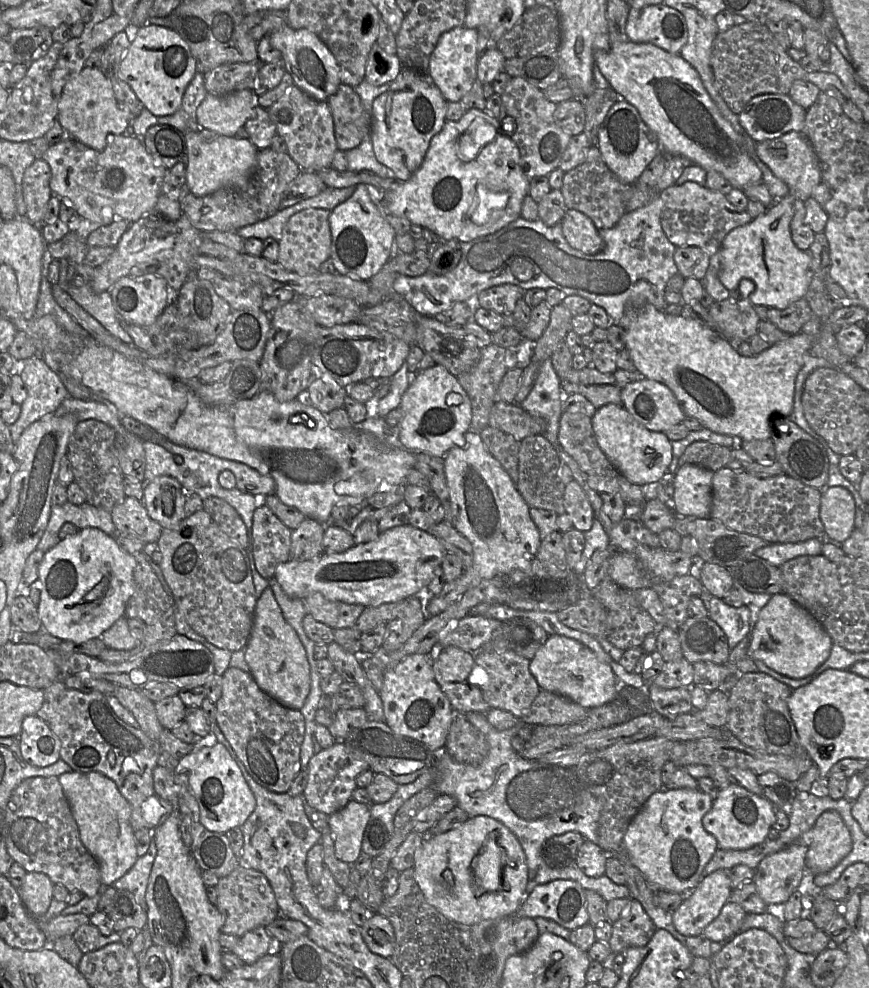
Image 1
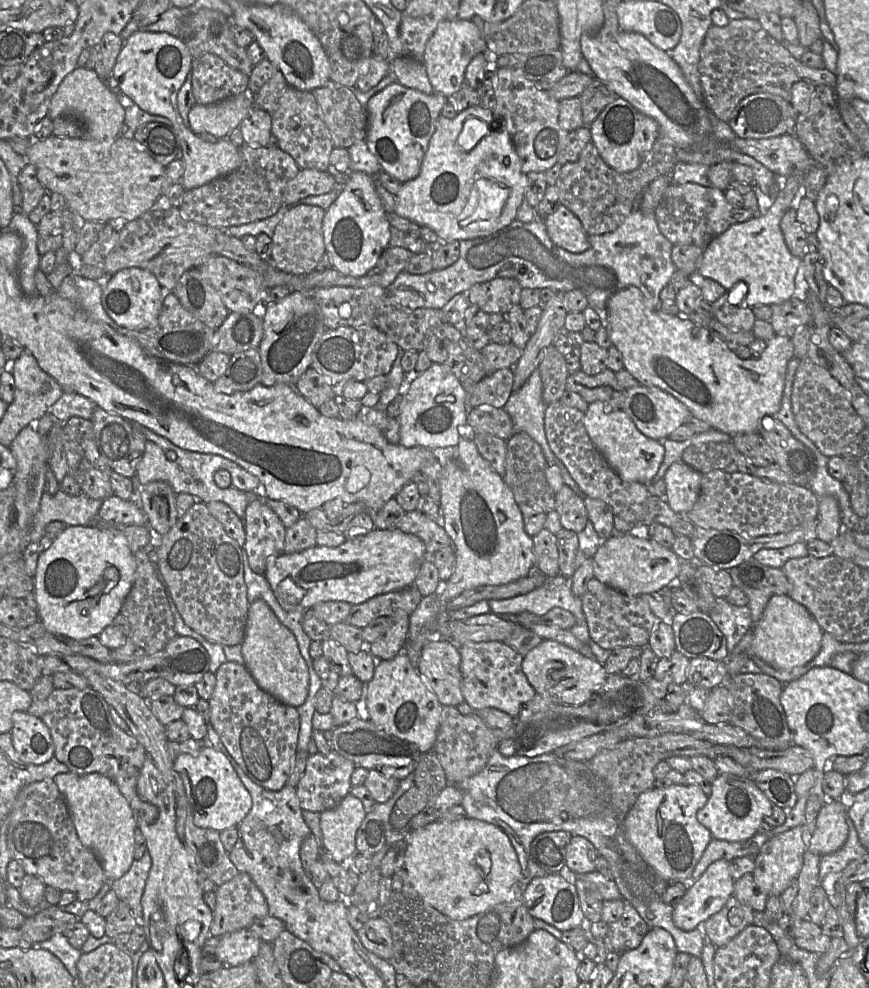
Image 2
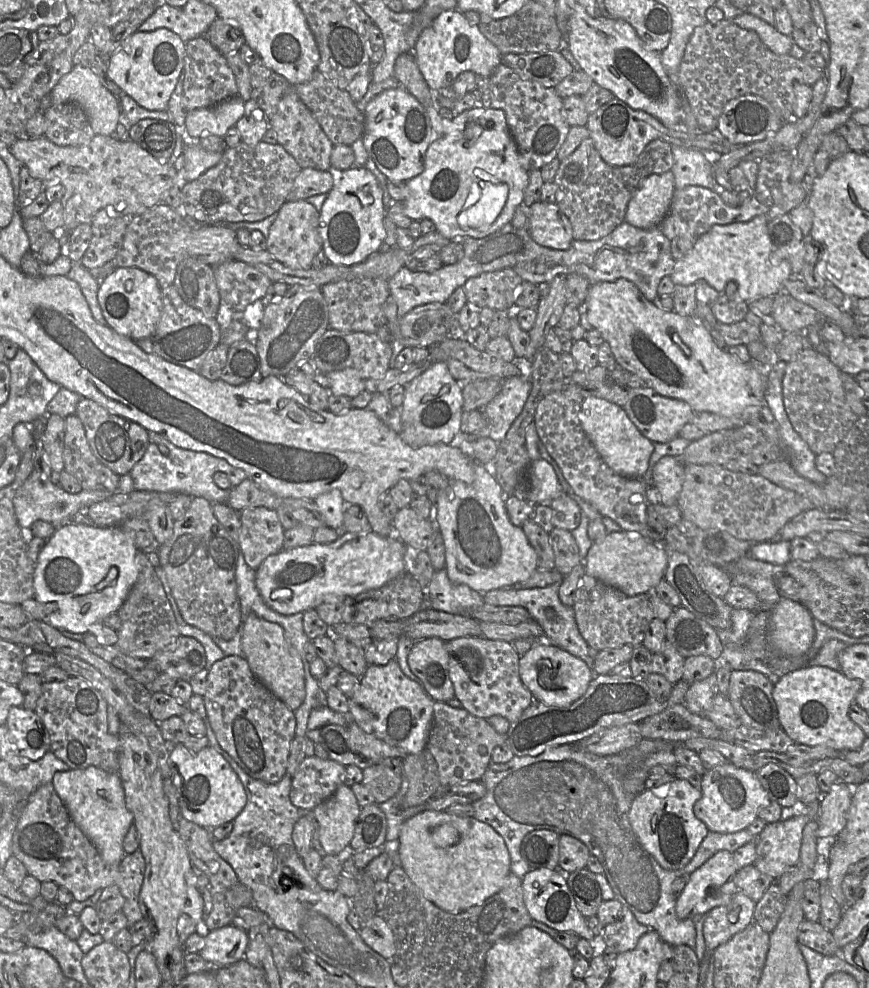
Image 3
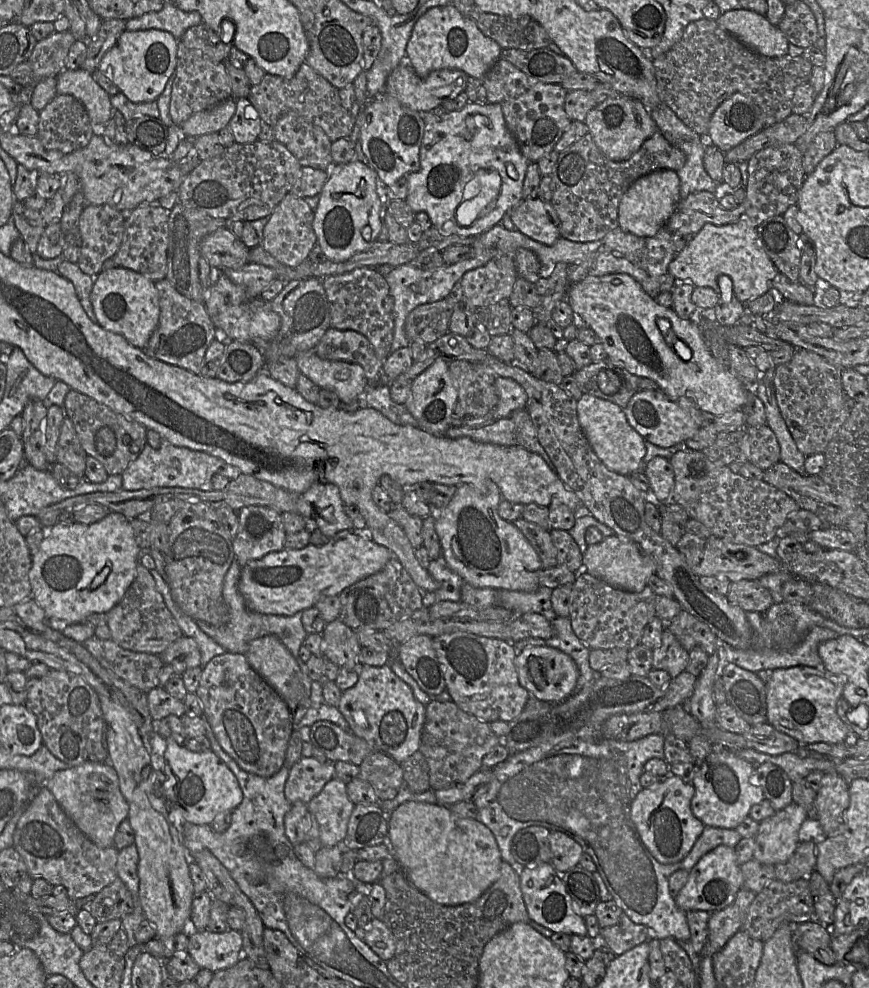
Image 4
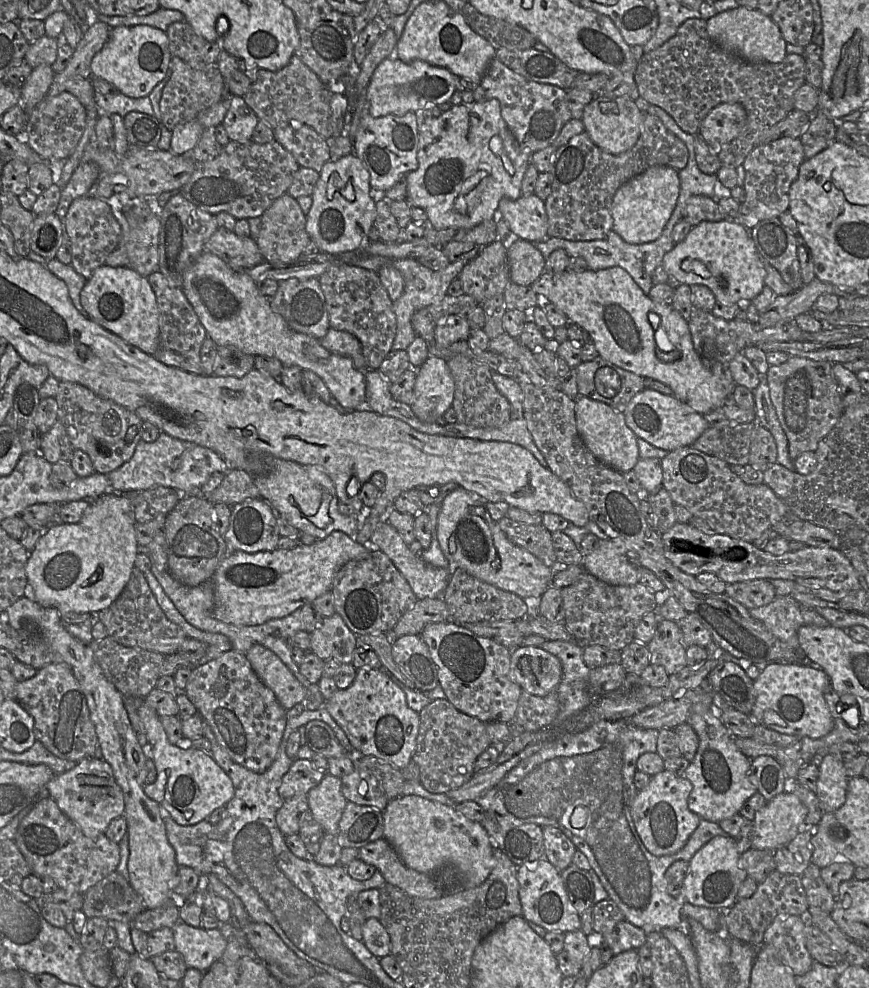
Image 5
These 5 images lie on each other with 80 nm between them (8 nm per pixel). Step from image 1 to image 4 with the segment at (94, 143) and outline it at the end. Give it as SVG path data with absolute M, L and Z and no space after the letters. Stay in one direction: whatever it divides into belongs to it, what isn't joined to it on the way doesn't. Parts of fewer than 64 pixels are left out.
M64 69L57 76L56 93L71 95L79 100L90 120L93 134L101 135L101 129L112 118L113 109L110 96L83 69Z

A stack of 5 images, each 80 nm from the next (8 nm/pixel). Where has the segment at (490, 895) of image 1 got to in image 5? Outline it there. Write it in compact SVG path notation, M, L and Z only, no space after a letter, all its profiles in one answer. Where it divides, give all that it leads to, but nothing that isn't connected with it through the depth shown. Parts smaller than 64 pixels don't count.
M408 795L390 800L382 814L383 838L417 872L435 873L449 866L456 871L461 887L472 888L482 884L495 866L492 840L484 826L467 819L454 806Z

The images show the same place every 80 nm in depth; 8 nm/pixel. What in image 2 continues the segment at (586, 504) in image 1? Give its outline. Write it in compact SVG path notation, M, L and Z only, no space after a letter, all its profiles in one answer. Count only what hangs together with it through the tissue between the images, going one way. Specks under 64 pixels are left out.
M564 484L556 493L555 502L555 511L562 527L576 533L581 532L589 520L583 499Z

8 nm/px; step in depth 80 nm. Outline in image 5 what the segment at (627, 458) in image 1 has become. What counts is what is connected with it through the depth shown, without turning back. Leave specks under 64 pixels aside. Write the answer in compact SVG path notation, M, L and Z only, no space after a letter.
M579 396L575 399L575 417L578 433L589 451L603 464L618 472L628 472L638 462L638 437L627 426L624 414L608 404Z

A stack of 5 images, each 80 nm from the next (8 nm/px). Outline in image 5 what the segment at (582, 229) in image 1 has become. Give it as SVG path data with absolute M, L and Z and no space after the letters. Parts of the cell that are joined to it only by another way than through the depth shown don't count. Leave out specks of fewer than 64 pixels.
M535 194L522 195L516 200L502 198L498 215L508 225L511 233L532 243L548 239L548 219L545 201Z

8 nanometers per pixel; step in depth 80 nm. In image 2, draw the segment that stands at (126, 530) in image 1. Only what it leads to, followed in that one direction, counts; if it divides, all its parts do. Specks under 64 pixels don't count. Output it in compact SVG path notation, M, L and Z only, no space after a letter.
M114 495L102 501L98 519L113 524L147 526L147 517L137 504Z

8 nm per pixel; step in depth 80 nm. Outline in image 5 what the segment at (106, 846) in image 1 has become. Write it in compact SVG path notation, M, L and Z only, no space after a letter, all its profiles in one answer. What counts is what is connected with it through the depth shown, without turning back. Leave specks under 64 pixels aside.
M84 758L74 768L56 774L47 784L60 810L88 837L104 834L110 822L124 816L125 802L112 766L104 759Z

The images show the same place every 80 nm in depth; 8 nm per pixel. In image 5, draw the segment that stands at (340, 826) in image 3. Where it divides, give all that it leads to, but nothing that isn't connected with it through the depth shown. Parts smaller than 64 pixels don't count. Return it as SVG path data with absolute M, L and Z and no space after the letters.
M325 774L321 782L307 793L309 809L325 833L339 833L339 821L347 804L341 791L341 778Z

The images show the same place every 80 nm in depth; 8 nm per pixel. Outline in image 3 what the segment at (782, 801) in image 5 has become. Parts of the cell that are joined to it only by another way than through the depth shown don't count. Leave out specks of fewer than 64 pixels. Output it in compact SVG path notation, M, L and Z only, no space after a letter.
M794 815L786 820L766 823L762 832L756 837L756 868L776 881L784 873L797 865L800 861L800 848L803 828L807 824L806 815Z

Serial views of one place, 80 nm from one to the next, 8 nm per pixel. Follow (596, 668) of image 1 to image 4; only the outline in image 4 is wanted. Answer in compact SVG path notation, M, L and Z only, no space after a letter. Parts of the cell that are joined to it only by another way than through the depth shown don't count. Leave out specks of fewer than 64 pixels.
M531 646L522 649L514 660L520 685L539 700L549 703L563 702L575 691L579 670L566 653L549 646Z

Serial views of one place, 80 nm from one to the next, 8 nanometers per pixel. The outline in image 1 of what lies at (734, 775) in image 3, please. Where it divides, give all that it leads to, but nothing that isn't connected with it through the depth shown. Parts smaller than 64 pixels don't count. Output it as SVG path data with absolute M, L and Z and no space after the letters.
M731 783L719 790L711 810L702 818L702 824L704 829L716 838L718 848L746 850L768 838L769 831L776 821L776 808L764 796L758 796L736 783Z

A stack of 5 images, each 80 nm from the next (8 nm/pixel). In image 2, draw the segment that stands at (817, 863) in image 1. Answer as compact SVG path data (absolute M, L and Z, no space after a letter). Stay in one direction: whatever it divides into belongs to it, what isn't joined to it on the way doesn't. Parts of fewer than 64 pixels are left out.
M839 800L827 801L818 814L809 850L820 857L835 853L847 841L848 833L846 806Z

